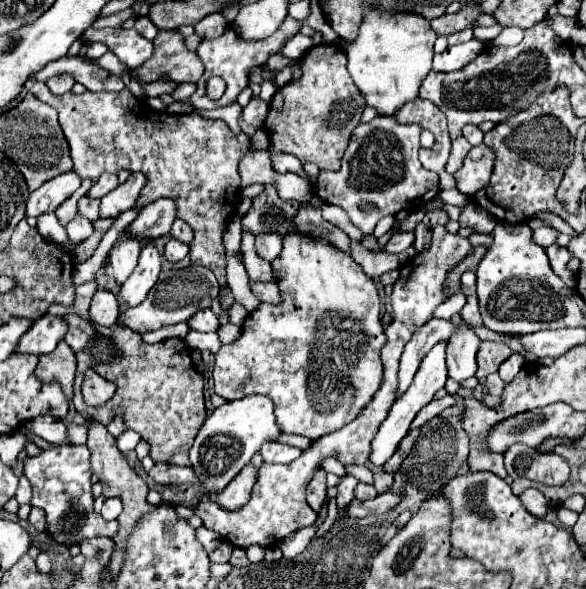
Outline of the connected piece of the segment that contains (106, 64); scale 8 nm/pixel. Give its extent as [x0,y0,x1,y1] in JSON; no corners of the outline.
[92,51,127,75]

